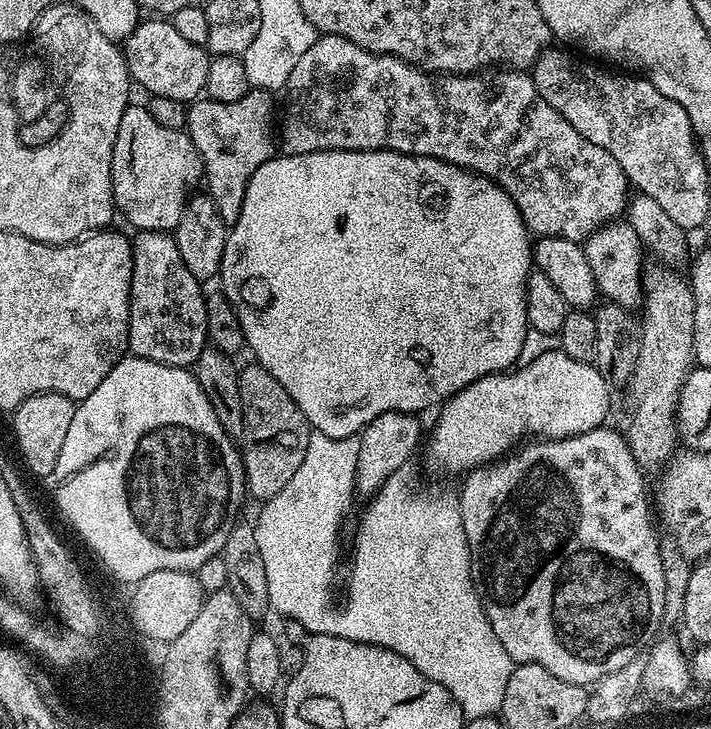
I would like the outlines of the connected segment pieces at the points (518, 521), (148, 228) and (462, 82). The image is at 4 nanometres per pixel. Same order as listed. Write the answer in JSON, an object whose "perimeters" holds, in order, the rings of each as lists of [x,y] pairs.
{"perimeters":[[[[608,427],[586,430],[582,434],[567,436],[561,440],[540,438],[535,442],[525,443],[491,464],[471,469],[465,475],[468,477],[465,478],[460,492],[458,491],[460,517],[472,555],[472,578],[476,581],[480,598],[484,602],[484,612],[488,616],[490,626],[494,634],[498,634],[498,642],[502,642],[506,654],[510,654],[516,664],[546,666],[546,670],[550,670],[550,674],[556,675],[557,678],[585,686],[595,685],[597,680],[614,670],[622,670],[626,662],[637,659],[657,639],[656,631],[664,624],[666,602],[666,581],[662,578],[660,553],[662,540],[661,537],[656,537],[656,532],[652,529],[654,516],[650,511],[649,493],[648,496],[644,493],[645,473],[634,458],[627,439]]],[[[129,103],[127,110],[122,114],[122,122],[118,122],[118,138],[114,138],[114,158],[112,159],[112,193],[114,194],[114,202],[116,203],[117,213],[122,217],[125,216],[130,223],[133,224],[133,229],[141,232],[166,232],[171,233],[178,226],[178,222],[184,213],[184,205],[188,203],[193,195],[192,187],[197,183],[201,183],[204,175],[204,160],[198,154],[198,150],[194,146],[194,142],[184,130],[169,130],[166,126],[161,126],[158,122],[154,122],[154,118],[150,118],[147,107],[143,103]]],[[[321,35],[314,42],[314,46],[310,46],[310,50],[306,50],[306,54],[302,54],[302,59],[298,61],[298,66],[294,66],[294,70],[290,70],[290,78],[286,85],[286,93],[288,92],[288,101],[284,104],[284,121],[278,124],[278,148],[285,156],[297,156],[298,154],[314,154],[322,150],[378,150],[385,148],[391,152],[405,152],[411,156],[429,156],[430,158],[438,158],[450,162],[459,168],[465,168],[467,172],[474,172],[477,176],[484,176],[488,180],[492,180],[499,188],[504,188],[506,194],[510,194],[510,198],[514,202],[514,206],[518,206],[518,210],[524,219],[524,225],[528,227],[529,233],[535,234],[537,237],[557,236],[558,238],[570,238],[577,242],[583,242],[592,235],[593,232],[610,224],[619,221],[625,215],[630,199],[630,185],[628,183],[628,175],[622,170],[622,166],[618,166],[618,158],[614,158],[614,154],[609,154],[602,146],[594,146],[594,142],[590,142],[590,138],[582,138],[582,134],[578,134],[578,130],[574,130],[574,126],[570,126],[570,122],[566,122],[566,118],[562,118],[562,114],[558,114],[558,110],[554,110],[554,106],[550,106],[546,102],[546,98],[542,98],[542,94],[538,94],[535,82],[532,81],[531,75],[524,70],[481,70],[475,74],[433,74],[425,72],[422,68],[416,68],[412,64],[408,64],[404,60],[399,60],[397,56],[379,56],[377,52],[367,52],[362,50],[362,46],[358,46],[354,42],[350,42],[341,36]]]]}

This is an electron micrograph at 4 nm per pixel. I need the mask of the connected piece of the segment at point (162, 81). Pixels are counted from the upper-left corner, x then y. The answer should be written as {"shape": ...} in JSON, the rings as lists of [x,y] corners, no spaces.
{"shape":[[[144,18],[123,41],[122,51],[128,67],[129,77],[145,88],[145,93],[154,96],[178,96],[196,98],[204,92],[206,70],[210,59],[203,47],[174,30],[171,22],[164,18]]]}

